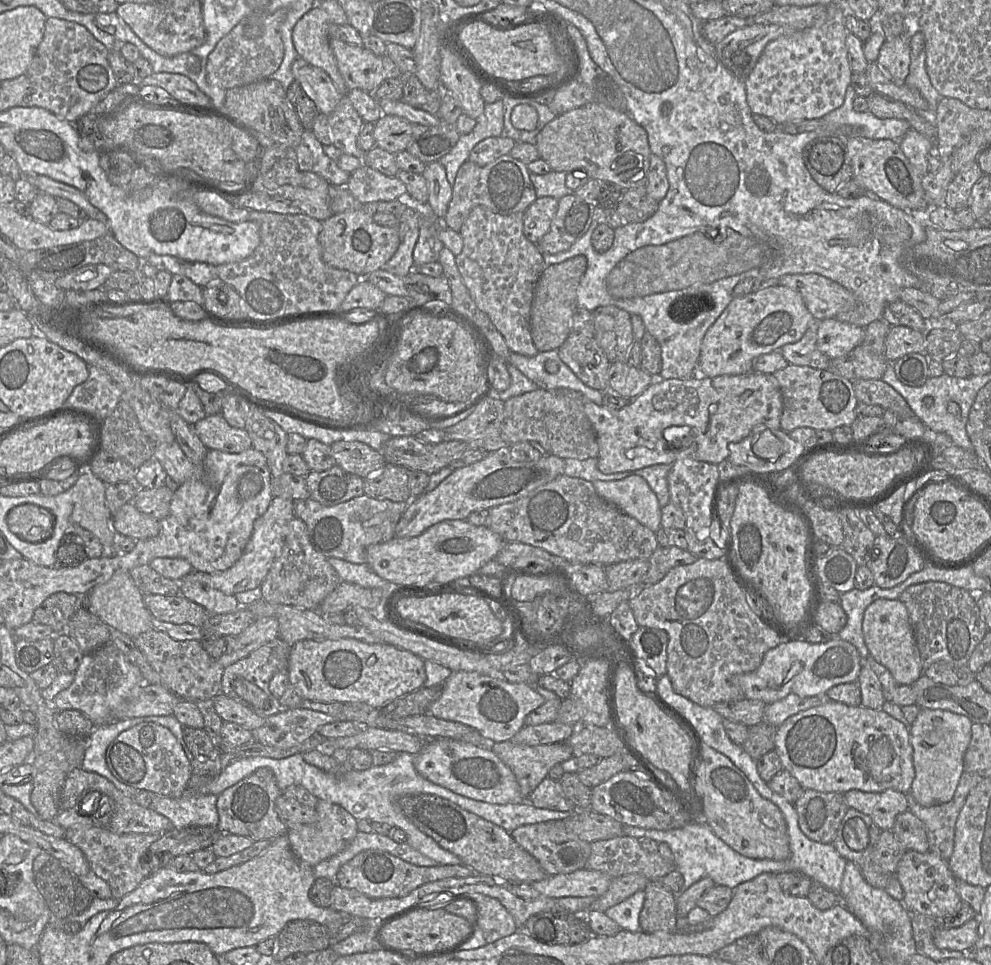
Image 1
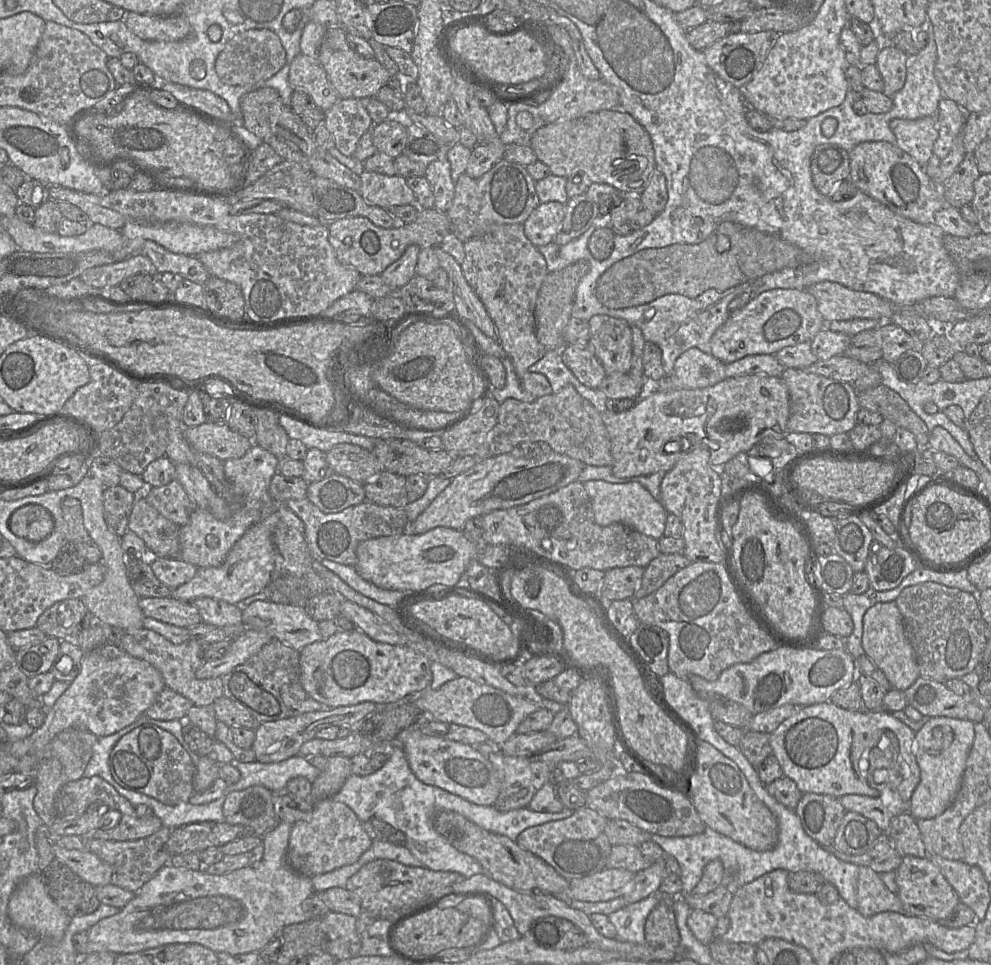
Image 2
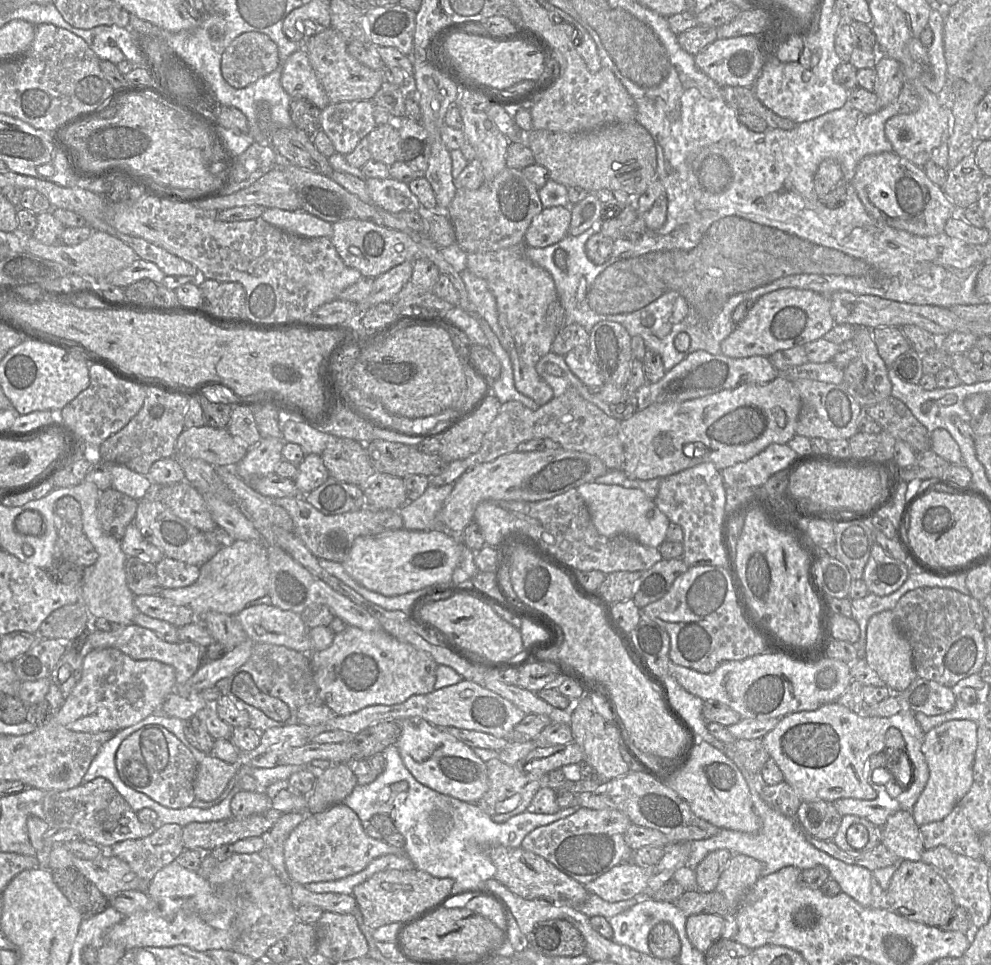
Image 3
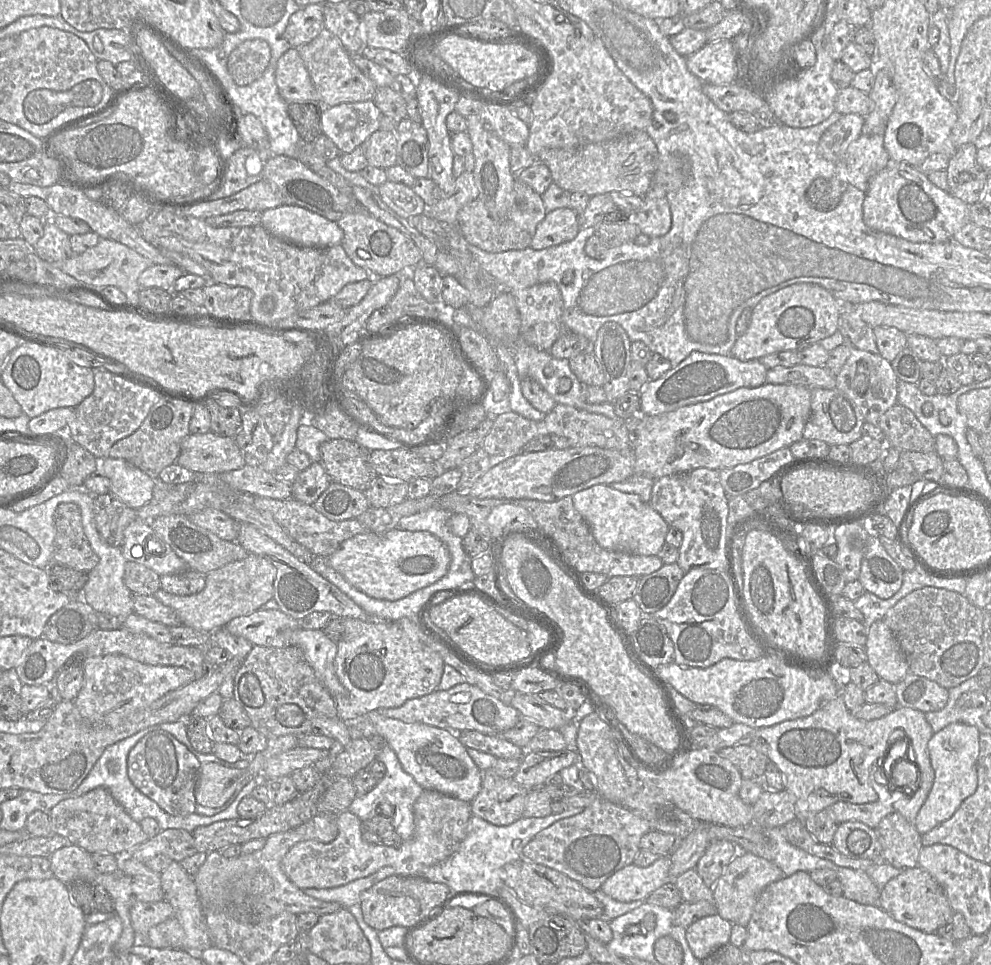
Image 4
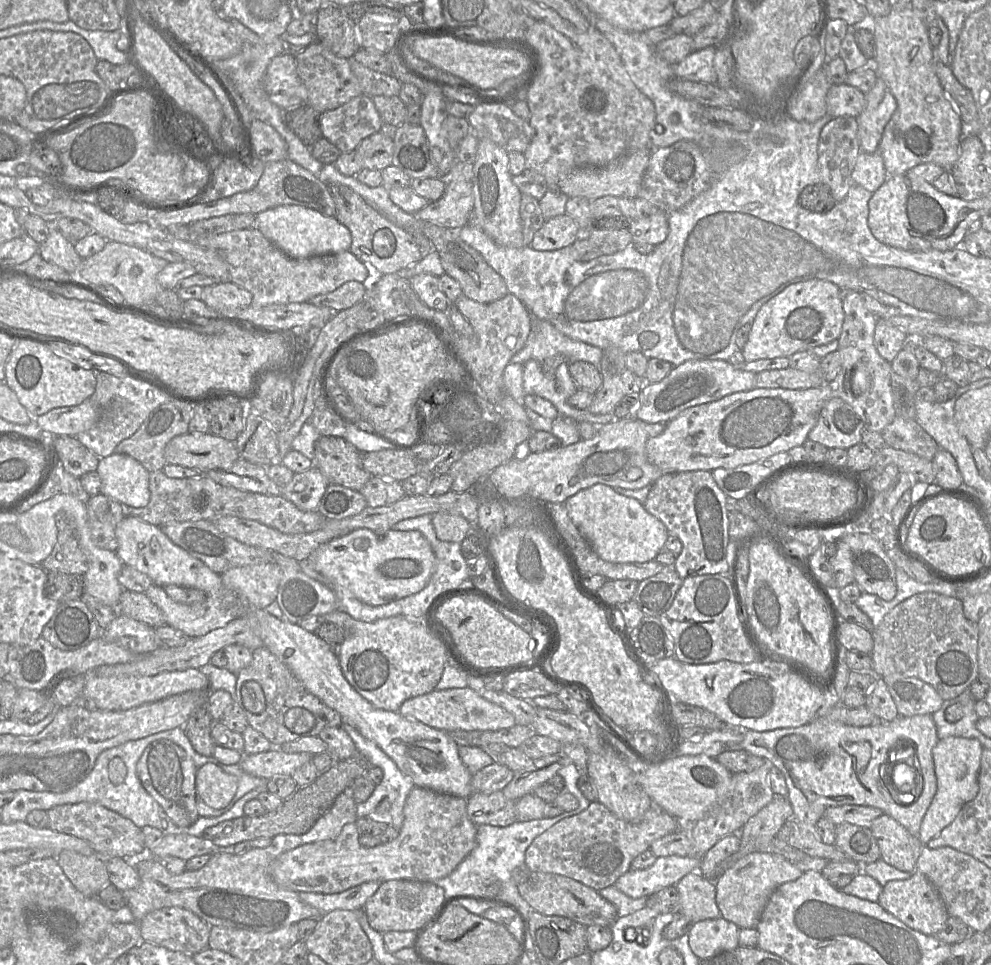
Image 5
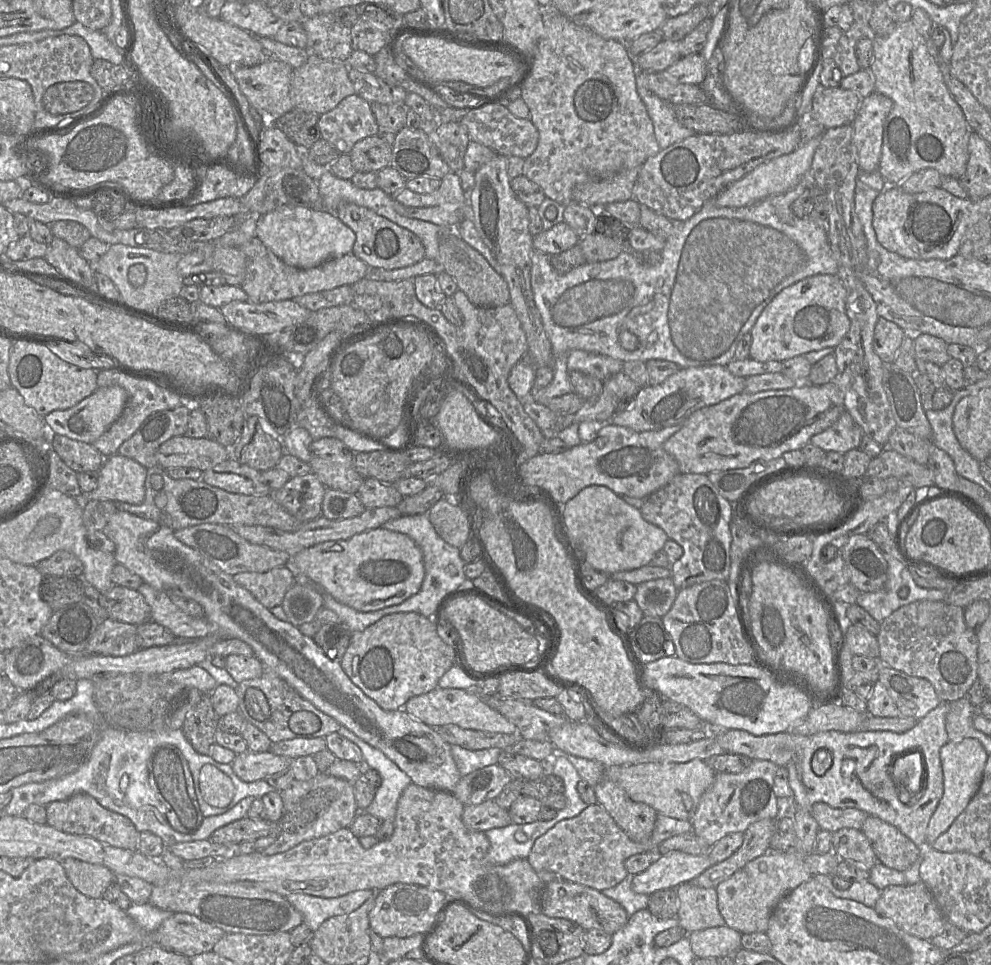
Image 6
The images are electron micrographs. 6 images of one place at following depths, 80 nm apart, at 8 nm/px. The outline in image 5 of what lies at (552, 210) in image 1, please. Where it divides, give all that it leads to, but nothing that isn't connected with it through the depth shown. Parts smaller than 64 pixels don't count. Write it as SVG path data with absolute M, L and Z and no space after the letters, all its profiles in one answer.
M566 213L544 221L530 246L537 251L553 251L571 246L583 232Z

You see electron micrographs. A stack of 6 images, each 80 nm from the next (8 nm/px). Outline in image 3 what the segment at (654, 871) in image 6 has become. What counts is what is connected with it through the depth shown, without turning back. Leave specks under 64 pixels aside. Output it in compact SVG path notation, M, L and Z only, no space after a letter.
M633 862L623 863L584 886L589 894L595 894L608 902L644 897L651 868Z

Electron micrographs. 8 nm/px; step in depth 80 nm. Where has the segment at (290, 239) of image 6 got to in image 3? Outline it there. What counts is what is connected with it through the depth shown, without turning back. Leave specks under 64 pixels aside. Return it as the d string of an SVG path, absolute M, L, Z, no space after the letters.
M268 208L261 218L269 224L284 231L309 237L328 237L333 234L333 225L302 209L288 211L277 208Z

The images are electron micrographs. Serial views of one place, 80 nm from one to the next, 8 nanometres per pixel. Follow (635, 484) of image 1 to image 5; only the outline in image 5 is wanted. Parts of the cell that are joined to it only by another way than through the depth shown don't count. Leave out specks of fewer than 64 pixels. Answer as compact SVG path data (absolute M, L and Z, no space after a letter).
M595 484L578 491L565 502L568 515L599 558L611 563L644 563L655 560L665 546L669 532L662 521L648 513L639 501L617 493L612 487Z

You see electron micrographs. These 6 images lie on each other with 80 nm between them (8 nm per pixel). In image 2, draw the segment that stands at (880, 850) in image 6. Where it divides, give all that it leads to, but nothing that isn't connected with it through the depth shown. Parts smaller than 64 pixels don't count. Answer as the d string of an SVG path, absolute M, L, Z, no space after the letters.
M909 811L894 817L887 832L883 833L888 835L902 856L928 857L917 819Z

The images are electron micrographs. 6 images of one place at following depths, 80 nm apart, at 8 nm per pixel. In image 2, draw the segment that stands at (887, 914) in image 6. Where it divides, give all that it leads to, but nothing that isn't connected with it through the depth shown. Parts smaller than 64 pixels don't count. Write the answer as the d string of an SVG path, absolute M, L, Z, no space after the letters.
M903 856L896 870L896 883L898 886L896 895L902 903L904 914L907 915L941 922L960 903L954 888L946 880L938 866L932 863L928 857Z

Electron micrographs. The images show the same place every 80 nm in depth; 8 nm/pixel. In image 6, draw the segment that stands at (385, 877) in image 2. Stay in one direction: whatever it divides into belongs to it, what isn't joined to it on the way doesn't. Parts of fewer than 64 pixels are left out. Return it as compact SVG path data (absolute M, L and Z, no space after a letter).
M397 883L380 890L369 913L370 928L382 938L407 938L415 934L421 937L434 925L447 896L444 892L415 884Z

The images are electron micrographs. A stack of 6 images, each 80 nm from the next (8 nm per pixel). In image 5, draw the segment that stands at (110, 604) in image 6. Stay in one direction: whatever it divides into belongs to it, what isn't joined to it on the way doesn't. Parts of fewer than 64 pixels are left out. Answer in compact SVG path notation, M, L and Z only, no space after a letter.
M124 589L117 606L119 614L141 621L154 628L166 625L161 610L145 593Z

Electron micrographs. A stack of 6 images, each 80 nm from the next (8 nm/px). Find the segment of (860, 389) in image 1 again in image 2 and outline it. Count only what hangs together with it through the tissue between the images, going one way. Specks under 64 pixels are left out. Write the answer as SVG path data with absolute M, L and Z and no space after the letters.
M881 383L858 392L858 402L860 407L879 413L897 427L909 430L915 437L918 454L929 449L929 431L926 424L897 392Z

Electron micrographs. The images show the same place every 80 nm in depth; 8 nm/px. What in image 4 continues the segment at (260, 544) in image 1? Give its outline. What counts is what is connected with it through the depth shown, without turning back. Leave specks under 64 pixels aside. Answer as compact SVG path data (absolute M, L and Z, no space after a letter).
M249 554L245 559L231 562L205 575L204 589L193 595L179 596L159 589L154 597L173 609L181 625L212 633L223 628L231 620L249 615L273 598L275 567L265 558Z

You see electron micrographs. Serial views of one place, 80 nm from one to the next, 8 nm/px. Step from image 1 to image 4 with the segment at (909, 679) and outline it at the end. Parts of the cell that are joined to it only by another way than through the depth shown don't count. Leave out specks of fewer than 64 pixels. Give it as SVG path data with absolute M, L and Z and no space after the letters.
M884 620L870 626L865 650L867 662L880 679L895 685L910 673L900 646Z

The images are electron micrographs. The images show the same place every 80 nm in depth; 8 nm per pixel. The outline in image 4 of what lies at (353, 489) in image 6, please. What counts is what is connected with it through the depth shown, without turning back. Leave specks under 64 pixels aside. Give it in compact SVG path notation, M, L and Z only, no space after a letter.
M328 439L320 446L321 463L332 482L365 492L378 475L370 467L365 448L355 441Z

